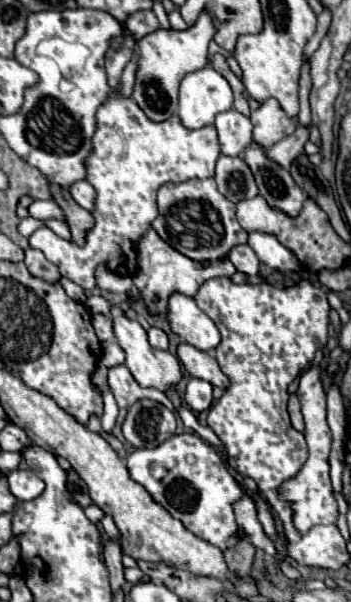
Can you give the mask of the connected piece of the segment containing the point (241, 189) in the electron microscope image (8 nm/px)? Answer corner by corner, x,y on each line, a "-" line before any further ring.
221,155
217,161
215,183
219,193
233,203
239,203
243,199
253,199
259,193
255,177
243,157

